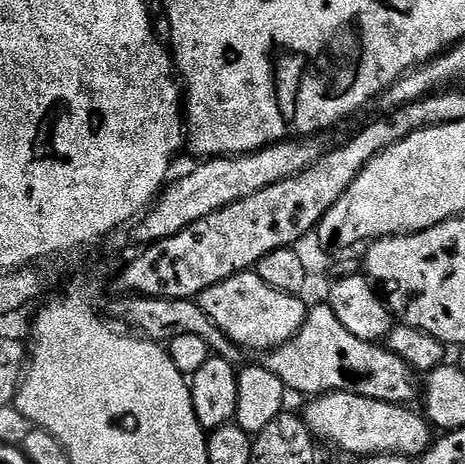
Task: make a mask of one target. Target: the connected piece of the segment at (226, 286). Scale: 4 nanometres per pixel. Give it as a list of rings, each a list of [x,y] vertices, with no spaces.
[[[245,272],[214,284],[214,288],[206,288],[198,301],[202,312],[206,312],[206,316],[210,316],[214,324],[234,340],[234,344],[243,346],[248,352],[263,352],[281,346],[296,335],[298,328],[302,328],[309,307],[309,303],[302,299],[294,294],[278,292],[278,288],[270,288],[270,284],[256,273]]]

